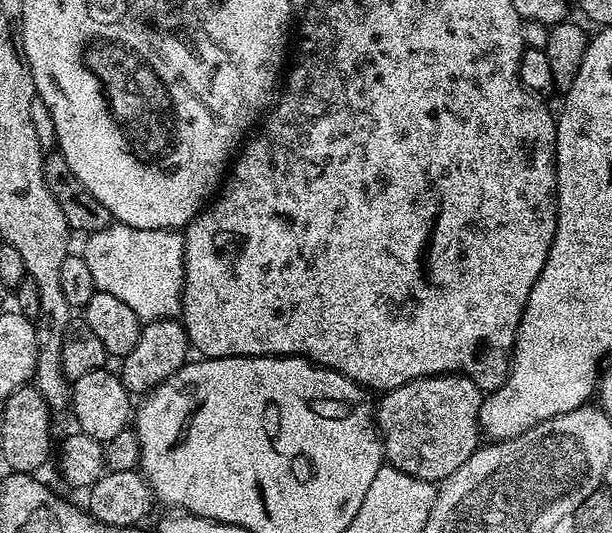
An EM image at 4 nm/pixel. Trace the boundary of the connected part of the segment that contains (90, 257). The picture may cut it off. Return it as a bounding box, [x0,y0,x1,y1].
[84,224,184,323]

